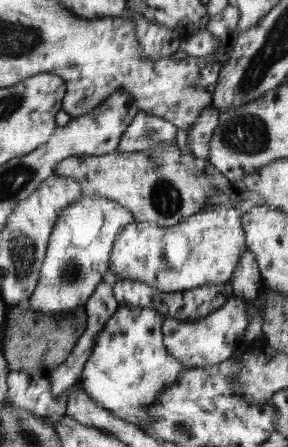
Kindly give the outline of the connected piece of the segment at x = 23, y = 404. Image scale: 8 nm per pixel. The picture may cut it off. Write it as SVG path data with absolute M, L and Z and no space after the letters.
M12 371L8 382L7 400L18 412L26 411L39 417L49 418L53 424L66 416L68 395L82 387L80 382L76 382L60 396L55 397L48 376L38 378L38 376Z

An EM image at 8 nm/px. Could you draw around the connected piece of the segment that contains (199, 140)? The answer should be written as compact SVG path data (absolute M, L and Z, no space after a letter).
M210 104L187 131L188 147L198 158L209 159L209 142L216 128L216 122L218 122L218 116L214 114L213 104Z

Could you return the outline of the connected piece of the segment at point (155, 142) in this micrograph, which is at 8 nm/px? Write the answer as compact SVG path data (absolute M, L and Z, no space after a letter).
M138 111L119 138L118 152L140 152L176 143L178 128L174 123L146 111Z

